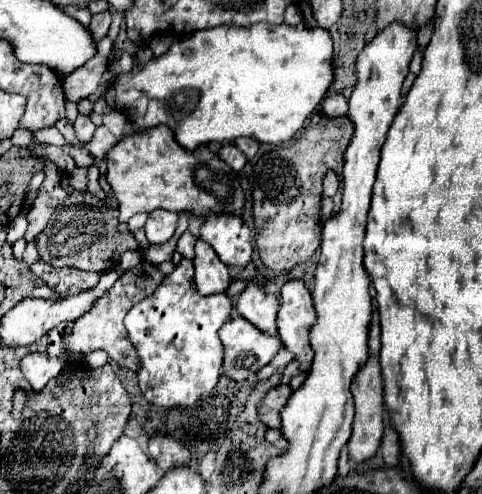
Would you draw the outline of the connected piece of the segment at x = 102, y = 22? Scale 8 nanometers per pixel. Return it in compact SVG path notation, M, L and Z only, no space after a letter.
M103 11L103 13L93 15L91 25L89 25L89 31L93 33L95 41L101 41L101 39L107 35L109 25L111 25L111 13L109 13L109 11Z

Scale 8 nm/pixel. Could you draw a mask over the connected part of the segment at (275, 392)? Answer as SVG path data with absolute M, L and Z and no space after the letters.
M279 385L279 387L271 389L271 391L267 391L267 395L261 399L261 403L259 403L259 419L269 429L279 429L281 427L279 411L285 407L291 393L293 391L291 391L289 385Z

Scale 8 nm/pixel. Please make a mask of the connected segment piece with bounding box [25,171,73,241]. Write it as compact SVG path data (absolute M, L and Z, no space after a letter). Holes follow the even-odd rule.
M47 171L45 173L45 181L43 185L39 187L39 195L37 199L33 201L33 207L31 211L27 213L27 219L29 219L29 227L25 231L25 241L33 241L37 237L37 233L41 233L41 229L45 229L51 213L55 211L55 207L59 205L59 199L63 201L69 193L73 193L73 189L69 187L67 179L63 181L59 177L61 171ZM55 187L65 187L67 191L59 191Z

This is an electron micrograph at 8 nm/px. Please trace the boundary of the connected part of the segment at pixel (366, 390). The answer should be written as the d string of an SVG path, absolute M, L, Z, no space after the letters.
M369 357L365 367L355 375L351 391L355 401L355 421L353 421L353 435L347 443L347 451L353 461L363 463L377 453L383 435L383 379L381 379L379 361L375 357Z

